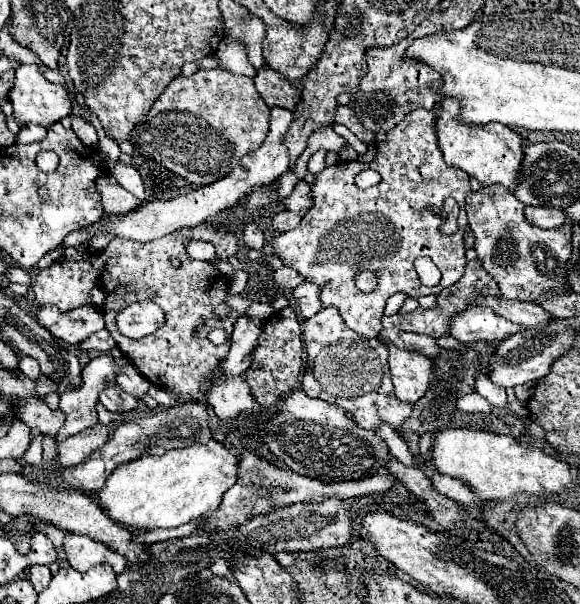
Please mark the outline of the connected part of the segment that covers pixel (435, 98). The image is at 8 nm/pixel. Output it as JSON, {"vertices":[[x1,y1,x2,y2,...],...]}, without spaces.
{"vertices":[[406,40,390,48,370,48,366,54,368,74,362,78,360,90,350,94,348,106,354,110,362,126,372,134,390,132,398,122,404,120,408,112,416,108,434,110,442,100,442,96,438,94,442,78,438,78,434,70,422,66,420,62,402,62,402,50,406,50]]}

